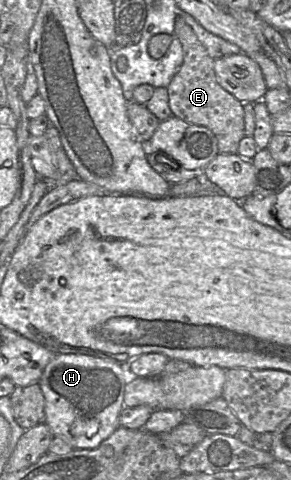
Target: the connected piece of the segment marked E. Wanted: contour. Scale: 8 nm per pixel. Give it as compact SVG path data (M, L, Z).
M177 18L175 22L175 33L182 44L184 58L180 69L167 86L168 104L172 116L178 117L189 124L209 129L216 137L218 154L236 154L240 140L245 136L243 103L220 86L214 70L215 60L208 55L192 28L182 18Z

